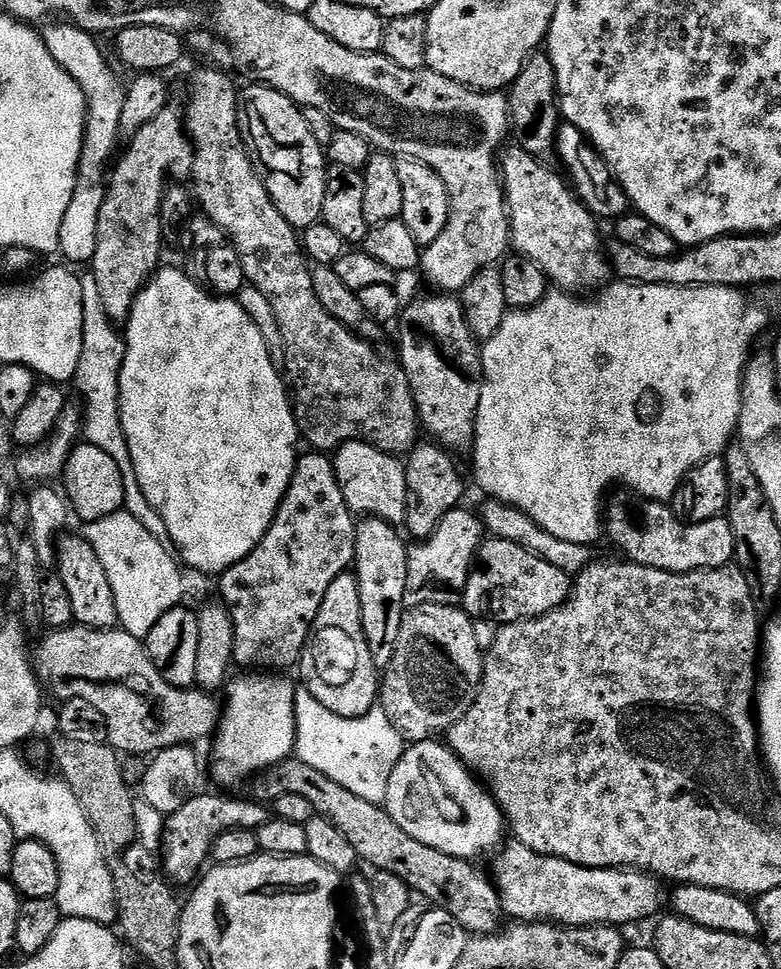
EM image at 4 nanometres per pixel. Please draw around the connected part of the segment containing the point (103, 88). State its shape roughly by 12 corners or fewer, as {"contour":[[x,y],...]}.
{"contour":[[71,22],[42,32],[88,100],[59,255],[88,266],[98,246],[126,88]]}

